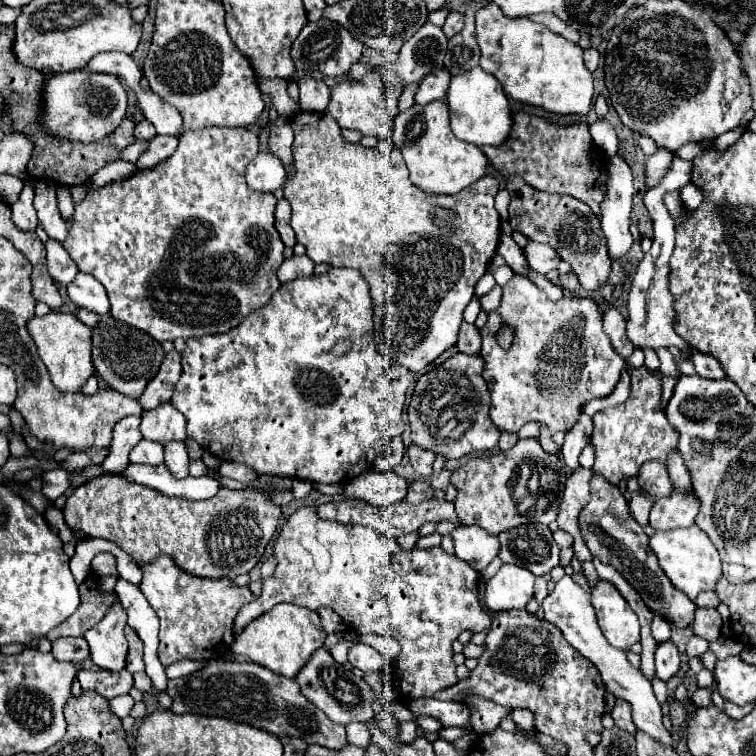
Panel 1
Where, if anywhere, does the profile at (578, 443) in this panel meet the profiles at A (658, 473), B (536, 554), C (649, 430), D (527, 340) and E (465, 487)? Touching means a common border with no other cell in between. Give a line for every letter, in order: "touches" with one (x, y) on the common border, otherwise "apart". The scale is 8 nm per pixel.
A: apart
B: apart
C: touches (591, 429)
D: touches (575, 423)
E: touches (563, 464)

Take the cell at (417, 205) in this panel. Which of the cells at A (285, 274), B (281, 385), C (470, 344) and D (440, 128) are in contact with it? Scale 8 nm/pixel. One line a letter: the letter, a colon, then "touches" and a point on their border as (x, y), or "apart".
A: touches (310, 259)
B: touches (371, 316)
C: touches (458, 333)
D: touches (427, 191)

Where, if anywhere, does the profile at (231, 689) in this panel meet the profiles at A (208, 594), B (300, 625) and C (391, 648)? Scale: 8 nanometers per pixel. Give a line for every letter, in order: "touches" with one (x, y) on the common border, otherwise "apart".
A: touches (215, 659)
B: touches (267, 668)
C: apart

